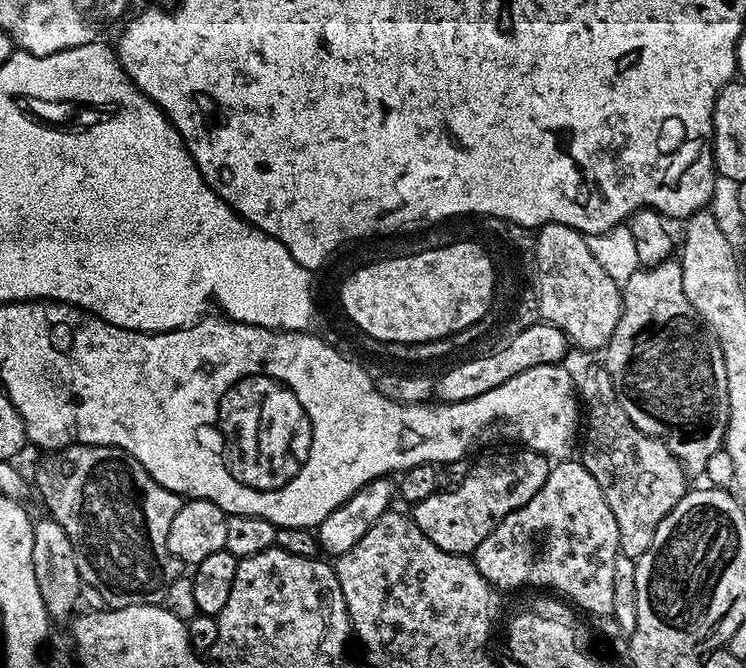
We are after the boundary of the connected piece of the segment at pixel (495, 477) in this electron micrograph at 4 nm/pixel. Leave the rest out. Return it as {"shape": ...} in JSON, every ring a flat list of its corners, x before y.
{"shape":[[517,447,516,452,500,452,473,463,466,474,466,482,457,488,438,490,430,498,411,505,412,520,438,546,447,552,475,553,476,547,514,510,526,506,546,482,549,457,531,448]]}

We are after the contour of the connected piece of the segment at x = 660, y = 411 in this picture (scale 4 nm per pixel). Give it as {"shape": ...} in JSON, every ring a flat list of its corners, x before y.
{"shape":[[679,259,667,260,653,268,642,266,634,274,630,274,628,280,623,281,618,326,614,326,614,334,610,338,607,348,603,349,602,356,604,356,603,367,607,368,610,378,614,382,620,405,622,410,626,410,630,422,634,422,634,426,638,426,638,430,663,442,679,458,685,473,703,473,706,462,710,462,710,457,721,452,724,447,724,435,728,425,728,379,726,378,726,362,722,358,722,346,716,341,716,336,708,329,708,325,698,314,698,310,694,310,694,306,690,306,690,298,686,298,686,290,682,286,682,266]]}

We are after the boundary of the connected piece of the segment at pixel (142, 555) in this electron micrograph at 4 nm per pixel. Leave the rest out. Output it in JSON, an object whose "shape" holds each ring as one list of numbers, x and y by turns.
{"shape":[[69,444,67,448,57,448,41,456,44,457,41,458,40,465,36,468,34,488,35,491,36,488,40,491,40,496,44,499,45,506,48,507,47,515,51,519,57,520,62,526,62,530,66,530,66,534,70,538,70,546,74,546,74,554,78,558,78,574,81,581,94,586,94,590,98,590,98,594,102,594,108,608,125,608,135,604,160,604,164,587,170,582,174,582,174,578,181,575,182,572,180,560,174,558,174,554,170,554,170,546,166,546,166,534,170,534,170,522,174,522,174,514,178,514,180,509,181,496,176,492,166,490,166,486,154,482,154,478,150,478,150,474,142,466,142,462,138,462,133,456,126,454,122,448,98,446,97,444]]}

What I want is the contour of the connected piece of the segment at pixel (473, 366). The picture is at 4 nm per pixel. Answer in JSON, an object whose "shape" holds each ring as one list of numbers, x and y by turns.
{"shape":[[547,322,532,324,503,342,505,344,497,352,488,352,485,356,476,356,473,360,464,360,461,364,454,365,441,380,435,381,435,395,445,404,457,404,466,402,466,398,478,398,478,394,486,394,486,390,502,386,502,382,514,378,514,374,522,374,522,370,530,370,530,366,561,363,568,348,570,349,570,341,563,330]]}

